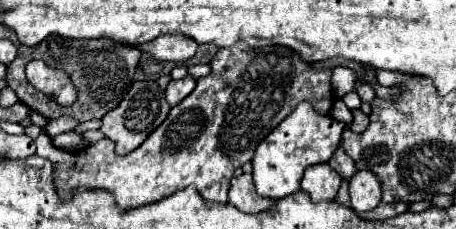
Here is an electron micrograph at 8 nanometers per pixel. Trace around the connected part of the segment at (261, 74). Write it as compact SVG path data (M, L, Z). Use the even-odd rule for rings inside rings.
M239 43L219 49L211 69L211 75L197 79L193 93L169 111L165 125L133 153L119 157L109 139L77 151L63 151L53 147L45 133L39 135L35 141L37 155L53 163L61 201L69 201L73 191L105 189L115 197L119 211L129 211L161 201L179 189L193 187L205 201L227 203L233 171L253 159L257 145L301 101L309 101L325 115L333 105L333 69L317 69L283 45L253 49Z

